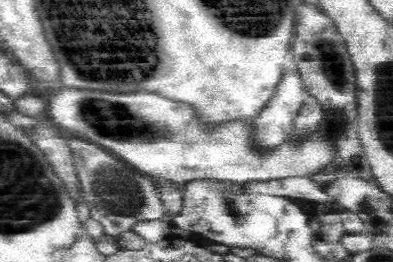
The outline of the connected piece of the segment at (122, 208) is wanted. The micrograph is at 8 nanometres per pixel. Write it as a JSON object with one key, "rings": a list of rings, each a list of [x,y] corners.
{"rings":[[[75,135],[72,139],[68,139],[66,144],[72,152],[79,173],[86,205],[97,221],[103,225],[106,235],[118,235],[120,231],[132,230],[137,223],[162,219],[167,213],[155,193],[152,178],[127,163],[120,163],[108,151],[100,149],[94,143],[78,139]]]}

